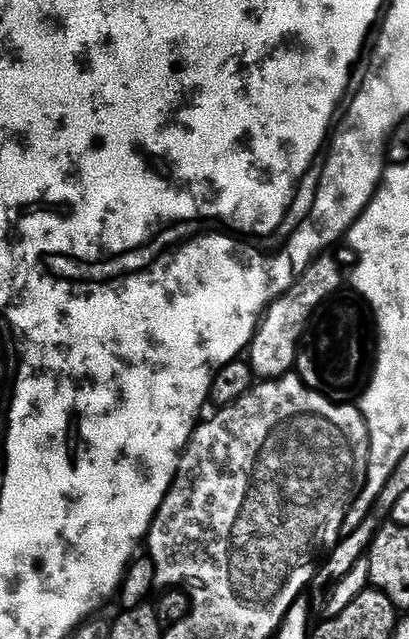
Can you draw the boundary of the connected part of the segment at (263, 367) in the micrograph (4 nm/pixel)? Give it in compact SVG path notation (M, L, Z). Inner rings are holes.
M323 253L313 259L304 274L292 285L292 289L285 291L267 307L248 348L250 368L259 380L278 379L281 375L291 374L295 370L302 334L309 327L310 318L327 299L343 290L344 271L342 275L341 265L332 256L333 254Z

